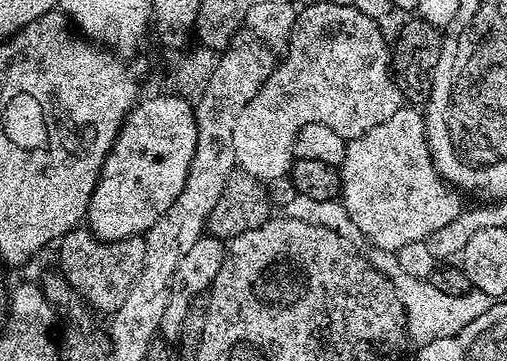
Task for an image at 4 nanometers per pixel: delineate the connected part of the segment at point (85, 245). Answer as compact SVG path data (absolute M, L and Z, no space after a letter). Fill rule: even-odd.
M80 227L59 238L57 248L57 269L70 283L72 294L104 315L115 313L117 307L125 303L125 295L129 295L129 287L133 287L145 263L145 243L142 236L126 237L120 241L100 241L90 228Z

